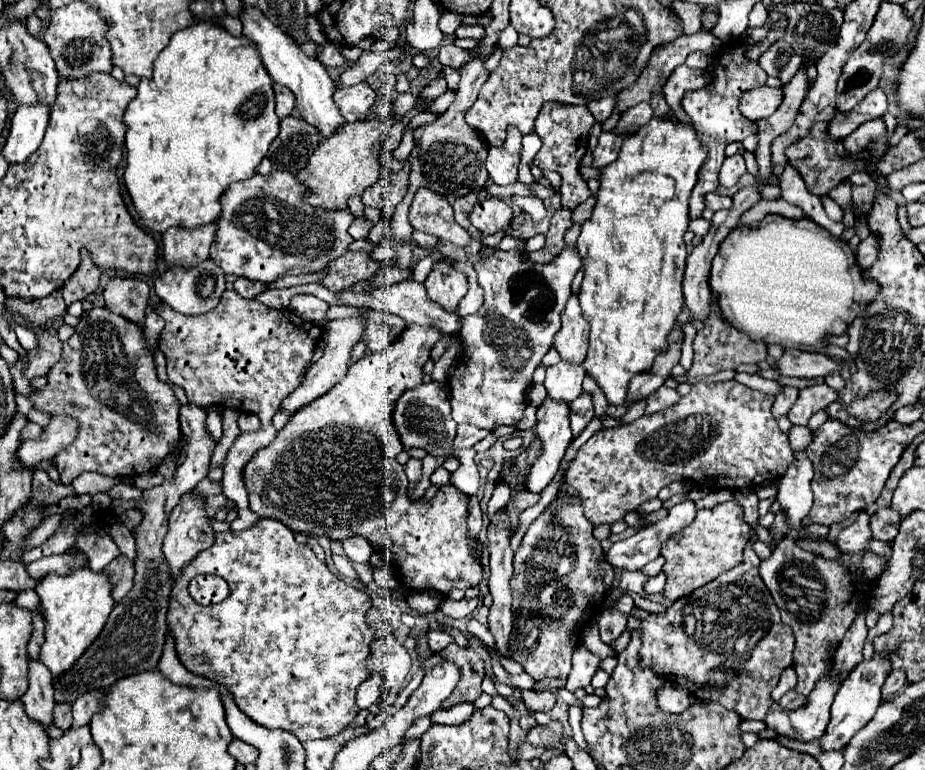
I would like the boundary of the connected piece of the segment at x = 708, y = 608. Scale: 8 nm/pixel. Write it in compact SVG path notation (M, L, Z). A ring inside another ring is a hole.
M752 528L740 566L640 624L644 630L640 664L692 692L714 686L714 702L736 710L746 720L764 720L774 704L770 692L782 670L792 664L794 634L782 624L778 606L758 574L760 560L752 550L754 542L756 530Z

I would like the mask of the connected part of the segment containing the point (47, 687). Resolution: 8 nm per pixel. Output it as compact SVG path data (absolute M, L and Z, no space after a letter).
M28 660L28 690L20 698L30 718L46 726L52 724L50 710L54 708L54 688L50 670L40 660Z

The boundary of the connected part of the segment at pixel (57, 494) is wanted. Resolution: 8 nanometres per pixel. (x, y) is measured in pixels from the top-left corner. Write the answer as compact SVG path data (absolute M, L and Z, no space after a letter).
M36 468L34 470L34 480L32 480L32 498L30 504L34 504L34 508L42 508L46 504L56 504L58 500L62 500L64 496L72 496L74 490L70 486L64 484L54 484L50 482L46 470Z

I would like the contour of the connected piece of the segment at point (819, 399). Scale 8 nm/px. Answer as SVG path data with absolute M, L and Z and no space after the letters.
M826 384L802 388L788 418L796 426L806 426L812 414L816 414L822 408L828 408L828 404L832 404L834 400L838 400L838 392Z

